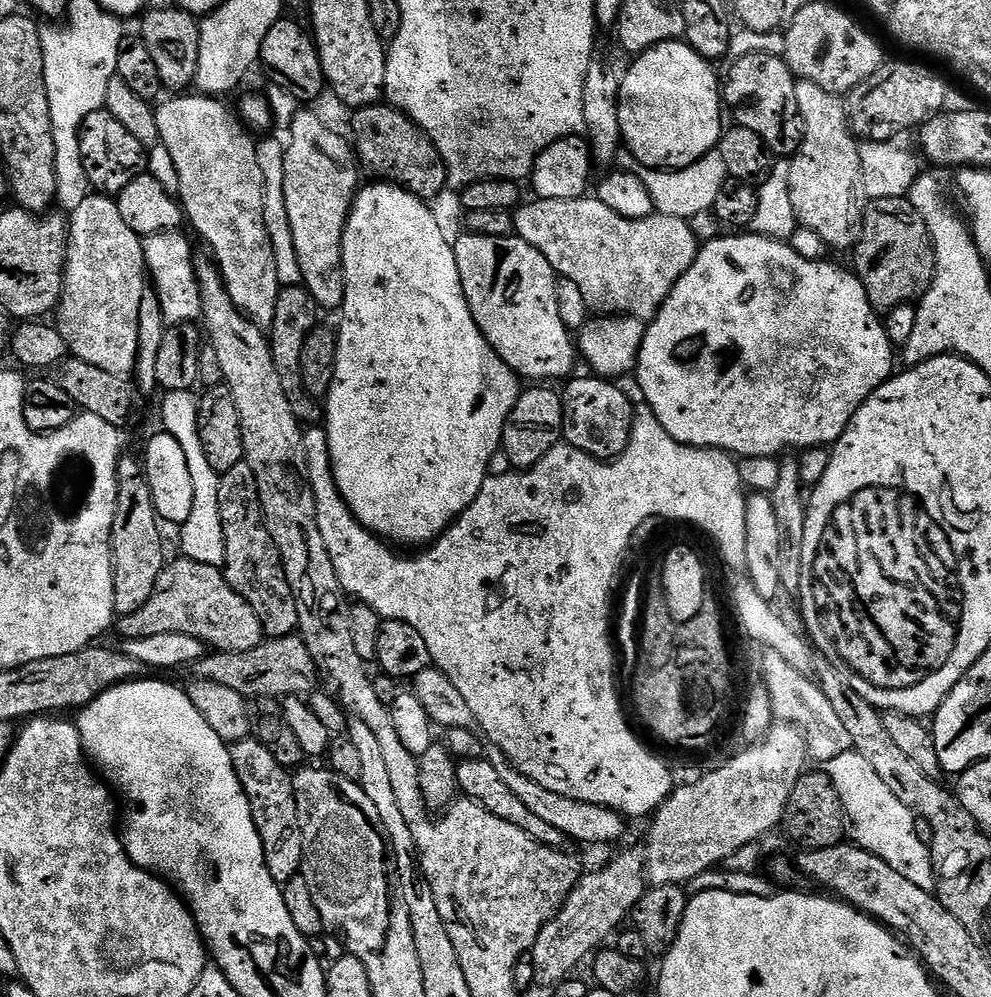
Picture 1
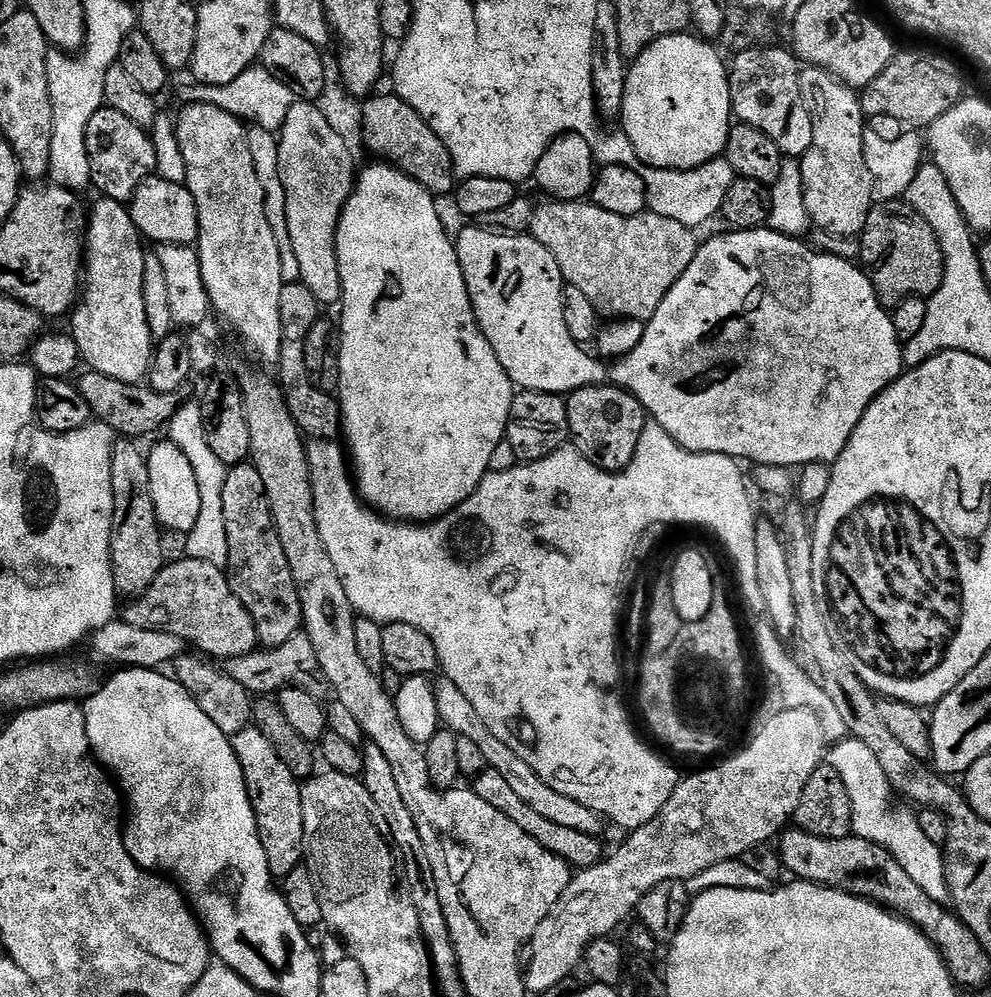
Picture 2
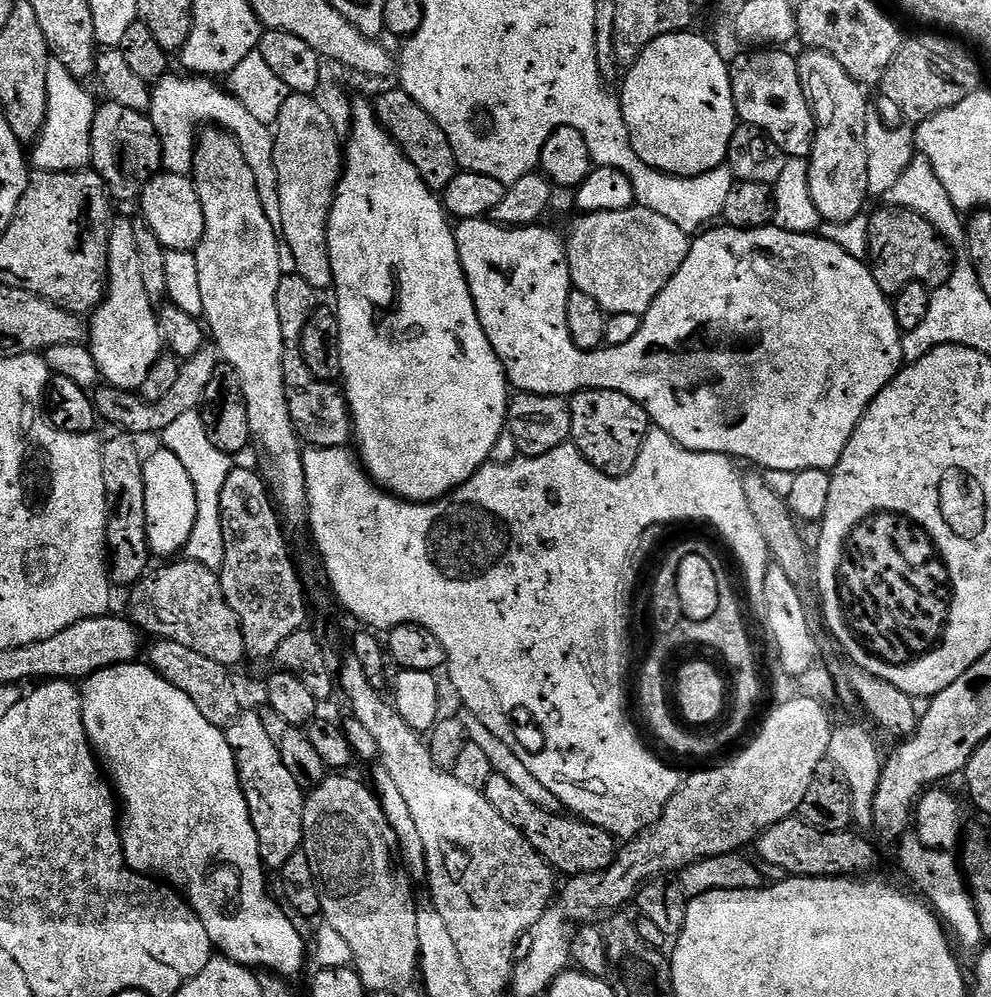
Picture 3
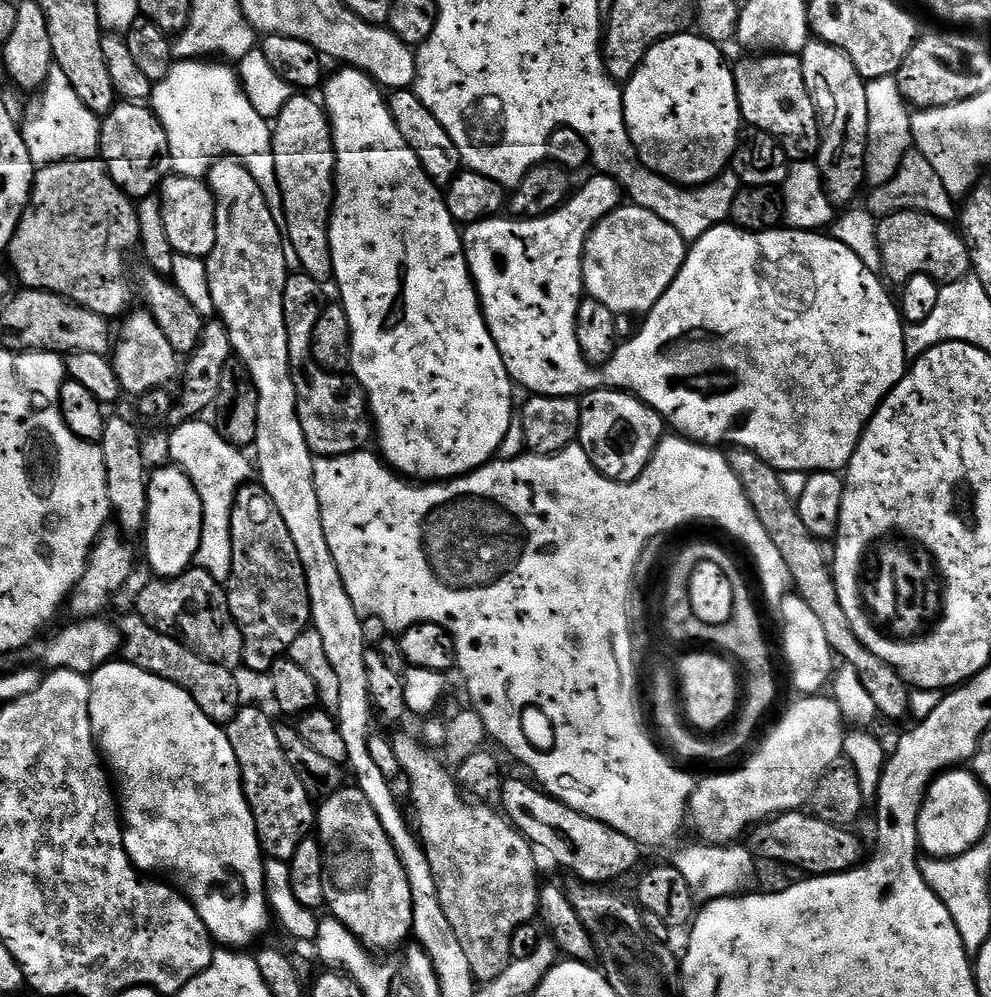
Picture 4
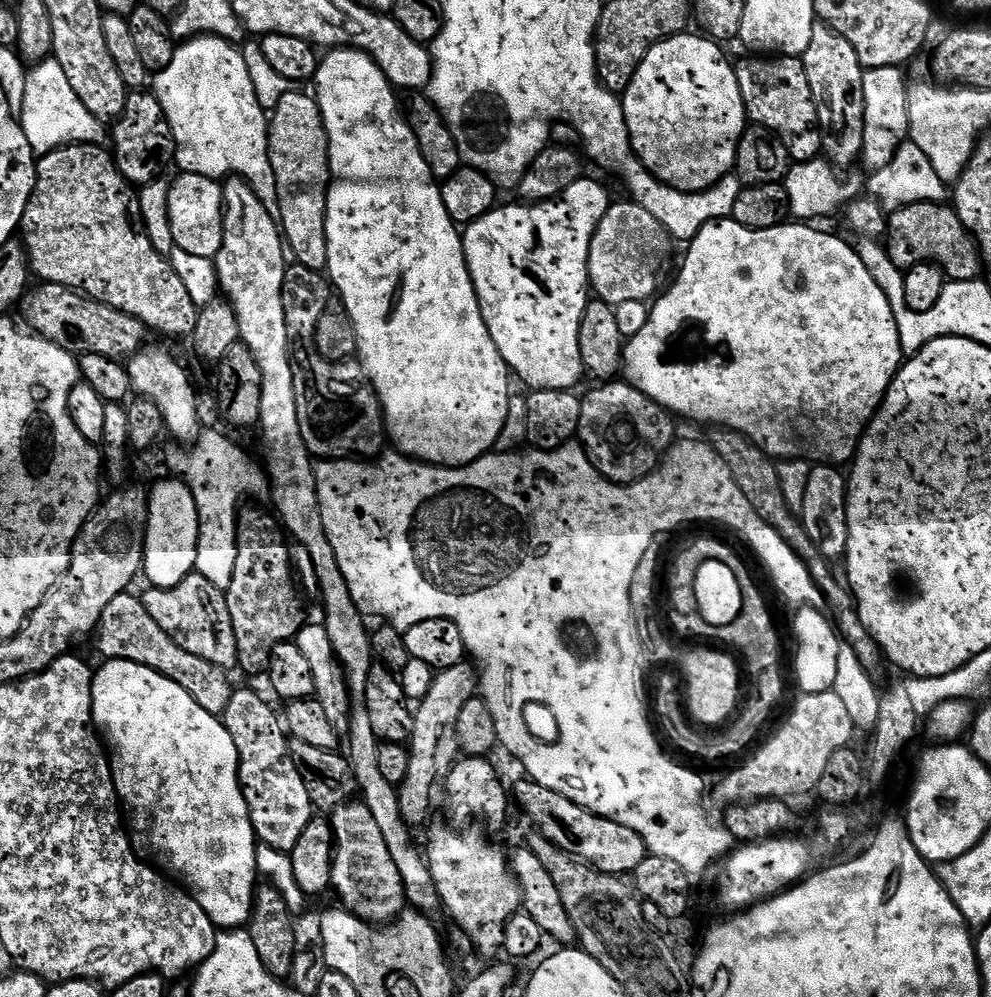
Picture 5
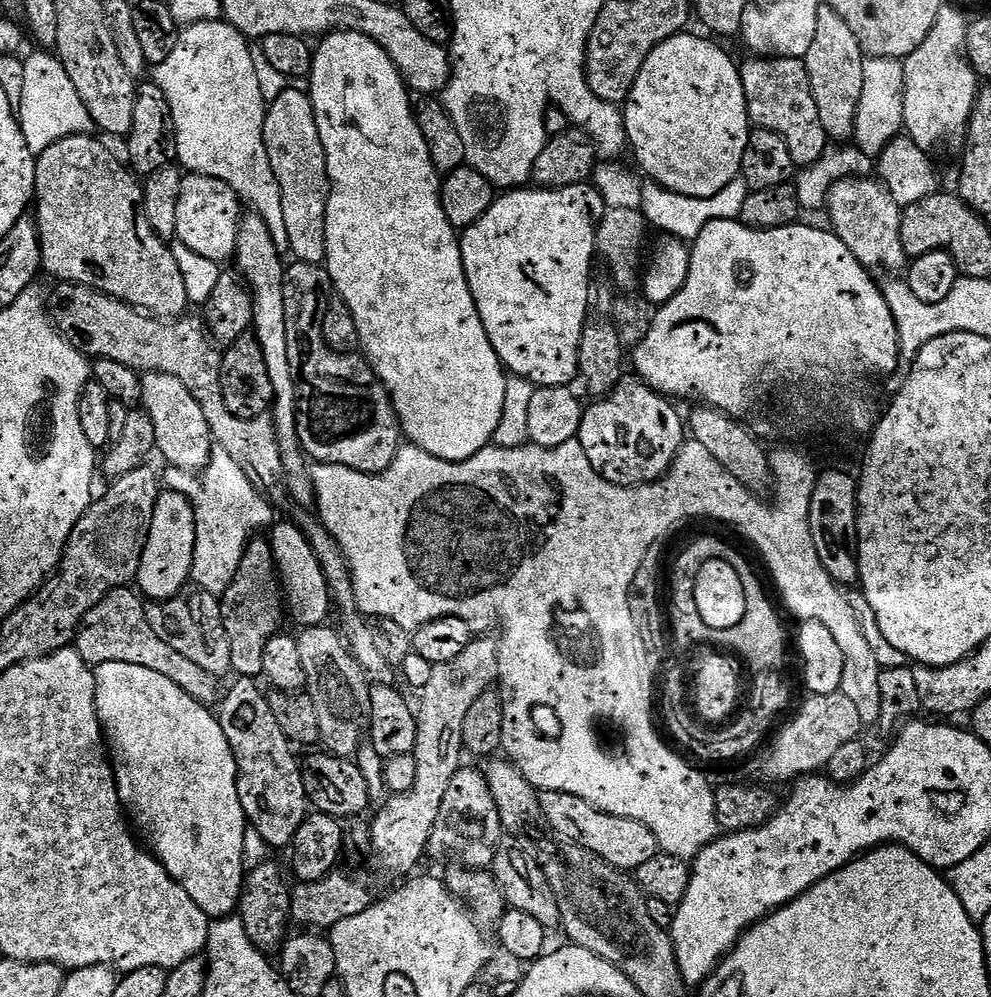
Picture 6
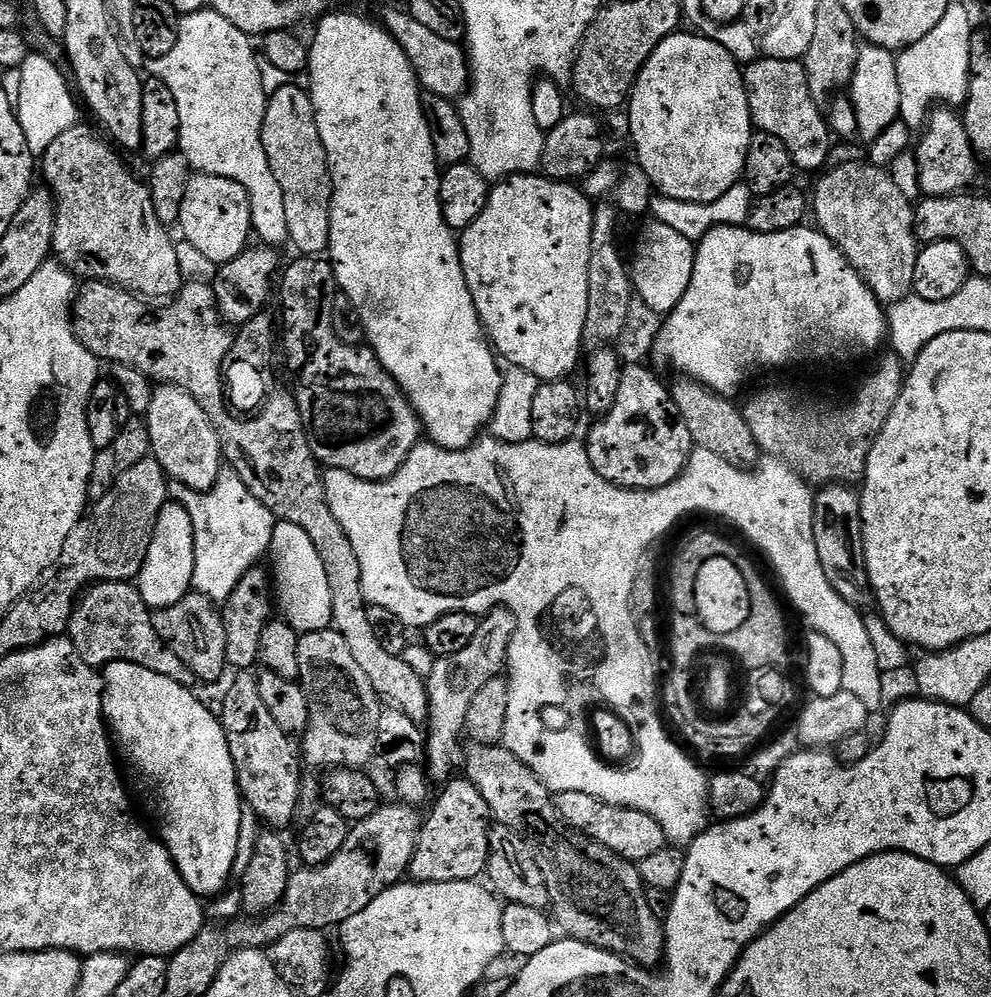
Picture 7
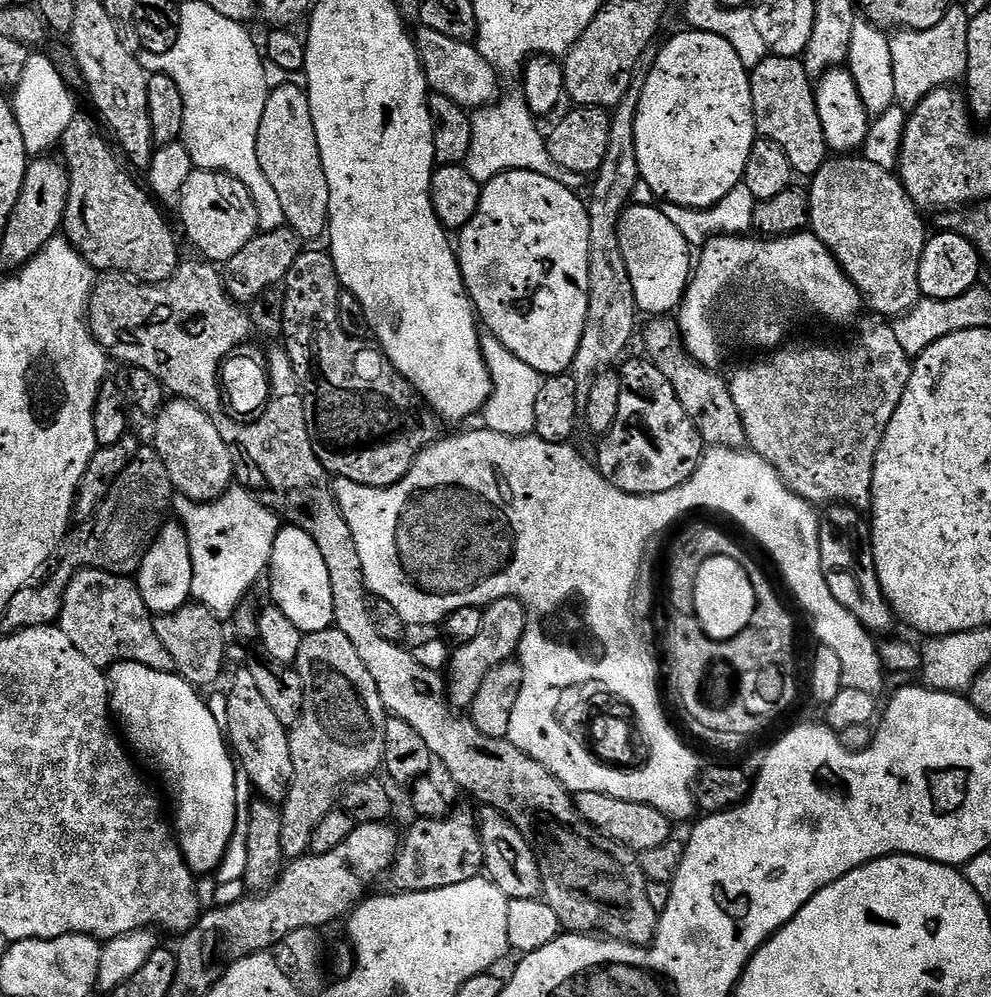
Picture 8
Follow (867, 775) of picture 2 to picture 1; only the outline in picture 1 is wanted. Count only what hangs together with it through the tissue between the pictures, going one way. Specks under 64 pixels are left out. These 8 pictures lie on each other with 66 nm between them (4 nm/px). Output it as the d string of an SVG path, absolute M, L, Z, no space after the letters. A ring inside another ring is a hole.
M854 750L840 754L832 761L822 764L822 771L829 776L834 789L841 796L845 808L847 823L855 843L861 848L870 850L870 854L878 854L882 862L887 862L898 874L904 875L914 886L922 886L922 890L933 891L934 873L932 870L932 849L929 841L920 837L916 829L918 818L902 801L886 787L886 782L878 778L878 773Z

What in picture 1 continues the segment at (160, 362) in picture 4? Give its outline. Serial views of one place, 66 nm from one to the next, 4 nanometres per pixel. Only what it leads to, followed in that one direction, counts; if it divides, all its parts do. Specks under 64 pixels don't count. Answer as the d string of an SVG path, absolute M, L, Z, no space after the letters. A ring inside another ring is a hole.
M89 194L68 217L68 249L66 250L66 262L64 263L64 285L60 295L60 303L54 309L54 326L62 334L66 342L69 353L75 359L82 362L90 362L90 366L98 366L101 370L110 370L110 374L118 374L127 377L135 369L136 355L138 354L138 309L142 306L142 294L146 287L146 269L144 266L144 241L130 226L126 226L126 221L122 219L122 214L118 210L115 199L103 194Z

